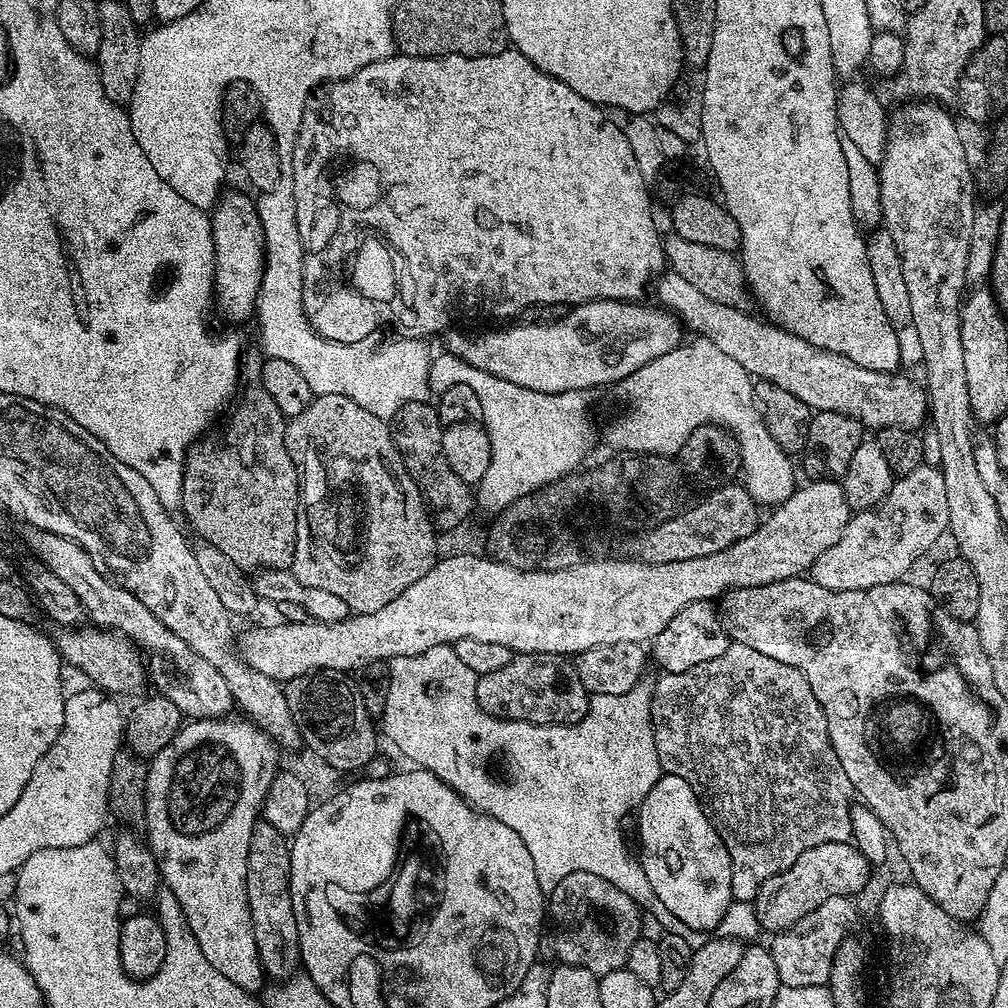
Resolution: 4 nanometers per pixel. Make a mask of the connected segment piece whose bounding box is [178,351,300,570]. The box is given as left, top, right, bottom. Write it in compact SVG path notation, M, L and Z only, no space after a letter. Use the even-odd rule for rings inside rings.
M259 351L247 352L242 356L242 372L252 376L248 385L238 392L240 405L231 409L232 417L224 428L221 440L208 440L197 443L187 453L184 461L184 481L178 497L184 506L184 516L192 523L199 539L210 546L218 546L226 558L230 558L240 569L267 570L269 568L291 569L296 545L296 514L300 498L300 473L288 453L284 441L286 418L274 403L274 398L266 394L260 384L260 365L262 356Z

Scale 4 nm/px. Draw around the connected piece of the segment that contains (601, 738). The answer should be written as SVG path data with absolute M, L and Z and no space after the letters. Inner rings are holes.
M641 682L636 687L626 690L626 694L592 696L588 701L588 713L573 724L531 724L525 720L505 720L502 722L498 716L486 718L486 714L480 714L482 710L478 710L480 703L477 700L468 700L470 702L468 704L468 716L464 716L462 720L434 720L434 722L426 720L426 730L424 730L424 720L416 722L416 726L414 726L414 758L411 763L419 766L423 771L433 772L442 783L450 785L458 795L463 796L473 808L513 828L522 838L526 850L530 850L530 858L534 862L534 870L538 874L538 882L541 888L550 890L554 886L558 886L558 882L562 882L562 878L566 878L566 874L578 874L579 872L598 874L598 878L606 878L606 882L618 886L618 890L625 892L641 910L655 919L658 916L664 916L666 905L650 886L650 881L644 873L641 861L636 858L632 860L627 846L624 845L624 836L620 833L620 823L623 822L628 807L632 807L632 810L639 809L641 802L646 798L646 794L650 794L652 787L661 778L662 771L658 750L655 748L655 730L650 726L649 701L649 685ZM492 756L504 756L504 764L508 764L508 776L512 776L512 780L508 780L508 784L496 784L496 780L492 780L492 776L488 776L488 760L492 760Z

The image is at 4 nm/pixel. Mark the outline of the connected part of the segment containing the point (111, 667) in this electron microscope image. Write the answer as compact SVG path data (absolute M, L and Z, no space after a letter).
M88 626L83 630L60 630L54 636L57 652L61 661L77 668L84 676L89 676L95 687L108 694L116 692L140 692L146 688L146 664L135 644L125 636L109 632L97 626Z

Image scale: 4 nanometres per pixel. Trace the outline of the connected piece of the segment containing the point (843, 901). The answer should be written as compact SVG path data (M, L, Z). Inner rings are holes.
M847 896L829 898L792 928L781 930L771 937L770 951L774 966L778 966L778 978L783 987L829 983L836 951L849 939L848 931L856 920L856 908L851 903L853 901Z

